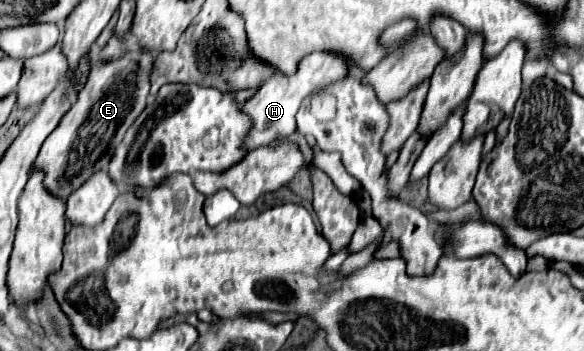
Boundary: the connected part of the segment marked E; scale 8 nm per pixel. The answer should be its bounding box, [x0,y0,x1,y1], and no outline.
[31,52,153,200]

